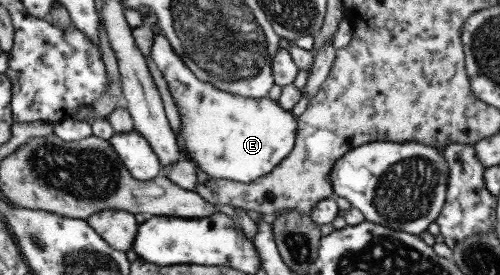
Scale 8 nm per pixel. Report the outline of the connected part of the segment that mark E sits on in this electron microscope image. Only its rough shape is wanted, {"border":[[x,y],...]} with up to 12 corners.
{"border":[[161,32],[149,52],[208,178],[251,183],[292,150],[296,117],[201,82]]}

